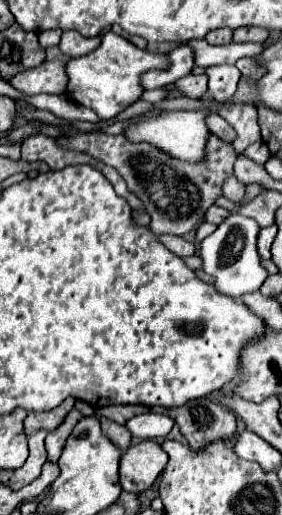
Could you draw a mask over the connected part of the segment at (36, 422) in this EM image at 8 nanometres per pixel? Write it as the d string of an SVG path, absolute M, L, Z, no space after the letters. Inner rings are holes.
M69 398L49 412L29 412L25 418L25 434L33 434L37 430L47 430L47 432L55 430L65 420L73 404L75 404L75 398Z

